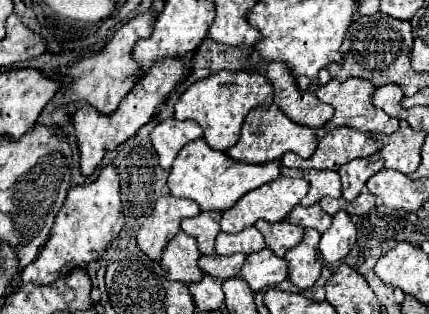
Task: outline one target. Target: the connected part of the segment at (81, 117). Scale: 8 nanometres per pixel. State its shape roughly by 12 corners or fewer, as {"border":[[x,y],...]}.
{"border":[[186,58],[154,62],[114,114],[72,116],[82,174],[134,136],[188,74]]}

